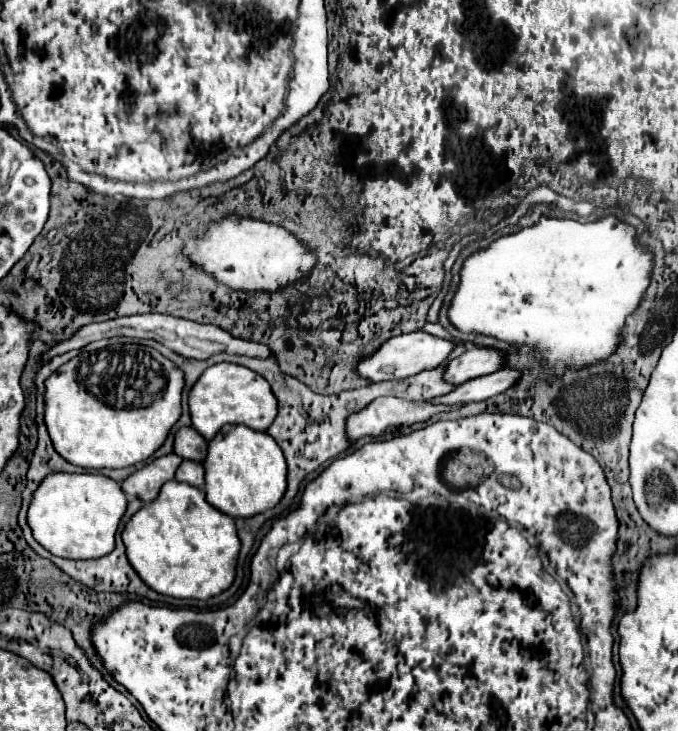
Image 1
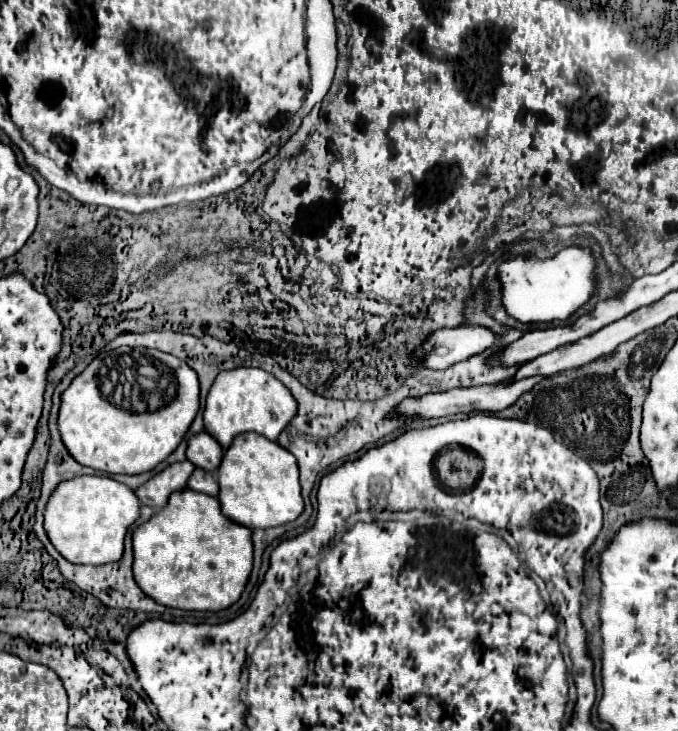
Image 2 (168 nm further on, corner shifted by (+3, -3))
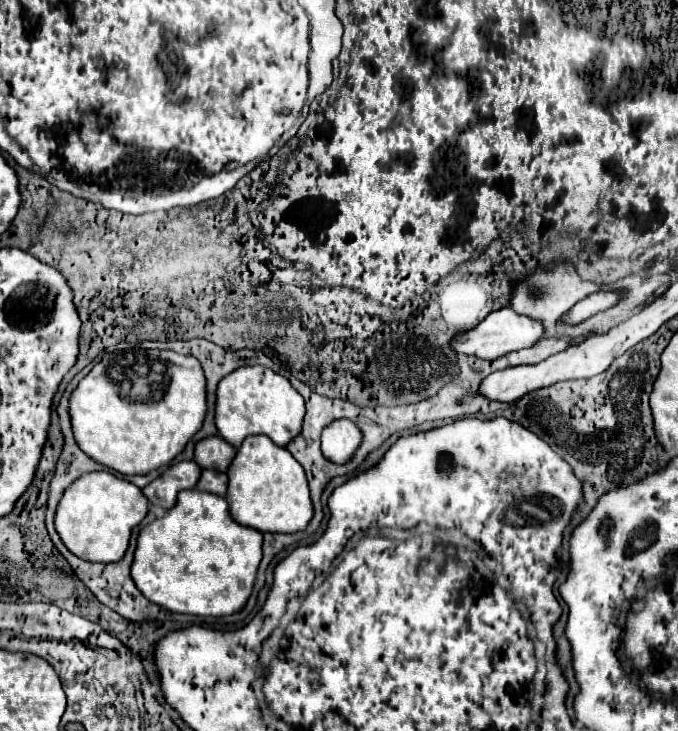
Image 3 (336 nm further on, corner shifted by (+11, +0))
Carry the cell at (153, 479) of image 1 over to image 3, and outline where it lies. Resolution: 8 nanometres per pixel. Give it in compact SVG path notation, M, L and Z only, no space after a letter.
M194 460L178 462L170 466L162 476L158 476L154 482L150 482L144 488L144 494L148 496L150 504L170 510L176 504L178 492L196 488L200 474L202 474L202 468Z

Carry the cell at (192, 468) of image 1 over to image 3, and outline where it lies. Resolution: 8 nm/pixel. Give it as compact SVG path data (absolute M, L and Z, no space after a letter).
M204 470L202 476L200 476L198 488L204 490L204 492L226 496L226 490L228 490L228 474L224 472L224 482L222 482L222 472L218 472L218 470Z

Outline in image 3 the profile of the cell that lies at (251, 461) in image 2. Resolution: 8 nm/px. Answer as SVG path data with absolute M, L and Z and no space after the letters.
M250 436L238 448L236 458L228 470L228 494L230 514L238 524L256 528L260 532L274 534L294 534L306 530L314 516L314 506L310 500L306 472L294 456L272 444L268 436Z

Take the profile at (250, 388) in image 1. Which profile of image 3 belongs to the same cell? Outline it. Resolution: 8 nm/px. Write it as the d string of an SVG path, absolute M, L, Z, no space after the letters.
M266 366L238 368L218 384L216 392L216 428L220 436L240 448L244 438L264 434L278 446L288 446L304 424L306 404L304 398L292 388L288 378L276 374Z

